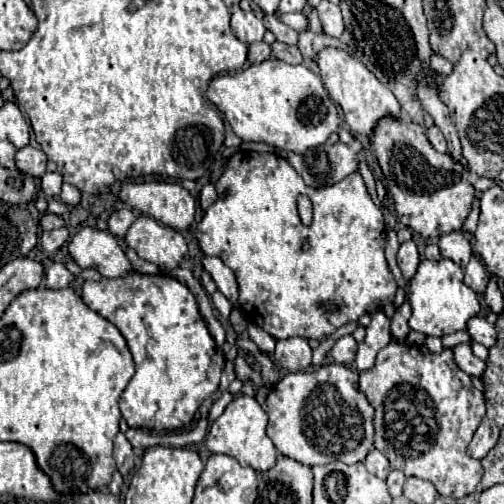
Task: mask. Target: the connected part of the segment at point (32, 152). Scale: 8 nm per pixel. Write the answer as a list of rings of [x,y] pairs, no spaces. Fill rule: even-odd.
[[[26,145],[24,149],[16,151],[16,167],[30,177],[42,177],[46,173],[46,155],[44,151]]]

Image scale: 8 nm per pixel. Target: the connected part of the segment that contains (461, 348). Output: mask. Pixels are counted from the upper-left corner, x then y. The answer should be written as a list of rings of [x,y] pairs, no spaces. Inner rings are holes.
[[[460,343],[452,351],[454,351],[454,359],[456,359],[458,367],[464,373],[468,373],[472,377],[482,377],[482,373],[486,371],[486,363],[472,353],[472,349],[470,349],[468,343]]]

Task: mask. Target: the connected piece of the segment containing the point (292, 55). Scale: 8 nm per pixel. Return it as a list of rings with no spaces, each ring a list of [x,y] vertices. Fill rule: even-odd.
[[[274,41],[270,47],[272,47],[272,55],[274,55],[276,59],[286,61],[286,63],[290,63],[290,65],[302,63],[302,55],[300,55],[298,47],[290,47],[290,45],[284,45],[284,43],[280,43],[280,41]]]

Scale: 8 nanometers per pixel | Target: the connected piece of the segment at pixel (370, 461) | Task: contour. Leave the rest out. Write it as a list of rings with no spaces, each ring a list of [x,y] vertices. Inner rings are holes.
[[[372,449],[372,451],[368,453],[368,457],[366,457],[364,463],[366,463],[368,471],[370,471],[372,475],[380,477],[380,479],[386,479],[388,473],[390,473],[390,463],[388,463],[388,459],[386,459],[378,449]]]

